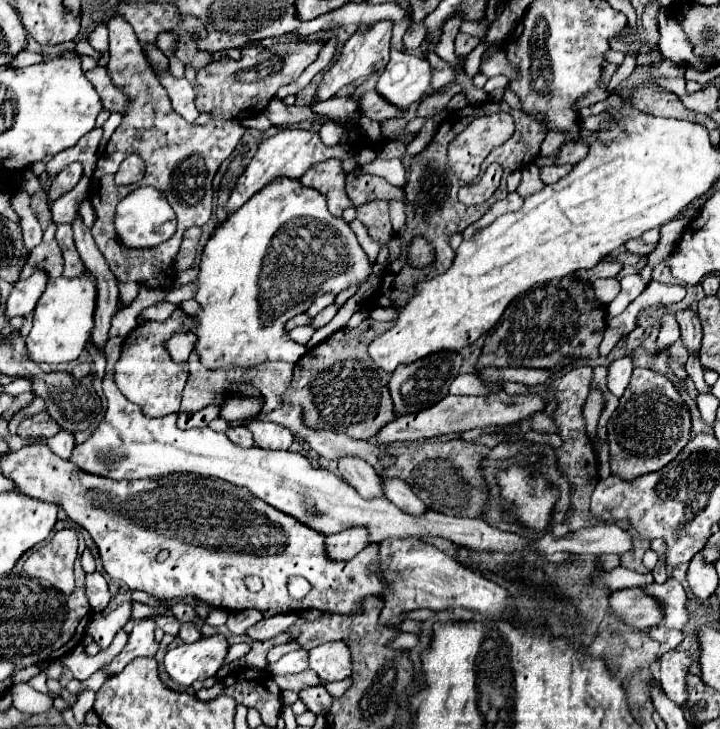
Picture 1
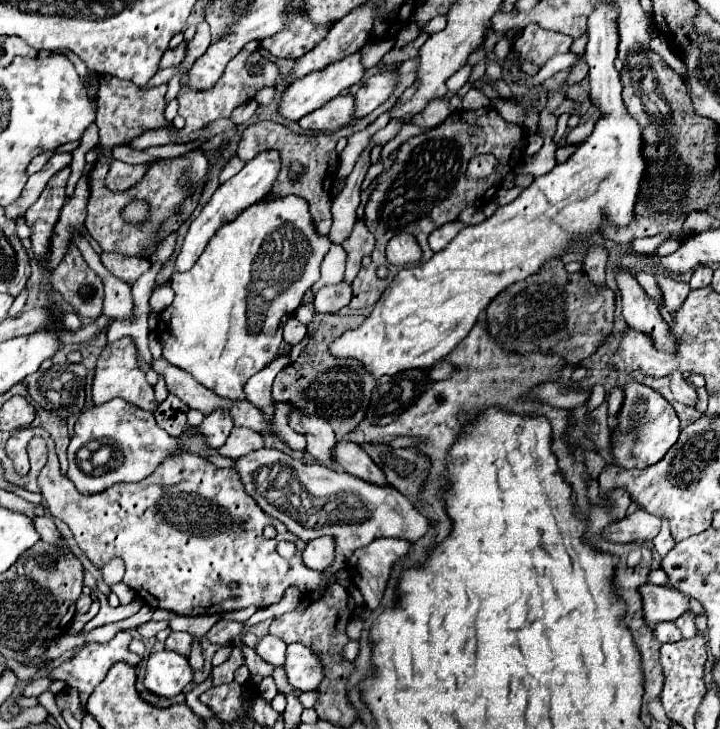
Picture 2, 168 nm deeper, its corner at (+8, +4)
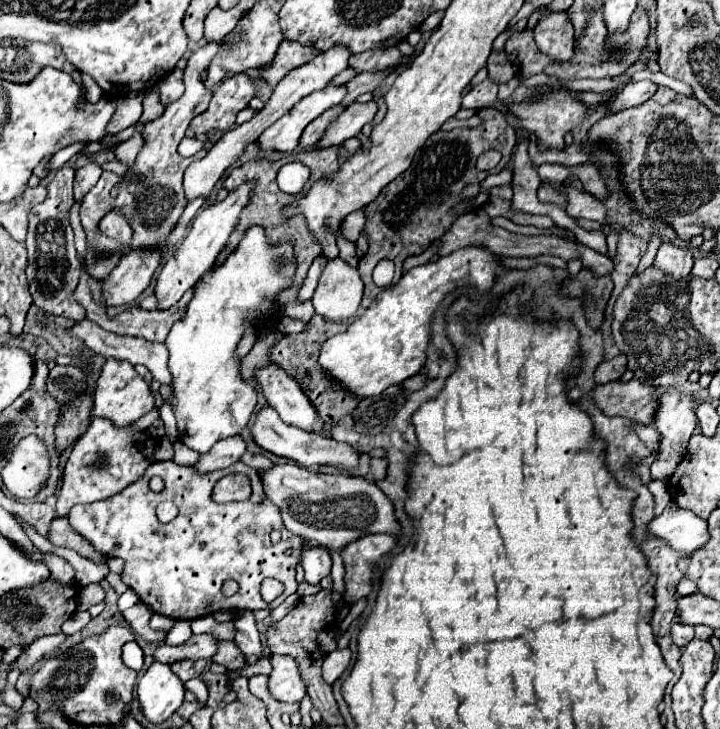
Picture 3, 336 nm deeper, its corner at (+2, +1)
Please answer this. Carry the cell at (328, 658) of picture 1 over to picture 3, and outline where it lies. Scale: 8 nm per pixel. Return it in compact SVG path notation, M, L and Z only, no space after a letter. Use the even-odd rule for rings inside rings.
M271 656L271 674L267 688L279 702L299 702L305 696L305 684L299 676L297 662L291 656Z

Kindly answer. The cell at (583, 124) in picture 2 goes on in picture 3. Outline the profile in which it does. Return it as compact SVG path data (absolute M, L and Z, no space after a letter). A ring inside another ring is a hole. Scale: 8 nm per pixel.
M641 80L641 82L629 82L623 92L617 92L615 98L609 102L609 110L611 112L619 112L619 110L625 110L625 108L631 108L631 106L639 106L643 102L647 102L655 90L659 86L651 80Z

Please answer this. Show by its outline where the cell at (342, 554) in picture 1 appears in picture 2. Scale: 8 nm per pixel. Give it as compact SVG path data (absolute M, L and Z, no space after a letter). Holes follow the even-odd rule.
M319 537L307 543L307 549L303 551L303 561L307 567L315 571L325 571L335 559L335 539L331 537Z

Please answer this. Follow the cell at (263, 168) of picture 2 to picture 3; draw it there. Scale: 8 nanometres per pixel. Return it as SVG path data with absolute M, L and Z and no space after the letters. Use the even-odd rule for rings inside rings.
M245 182L243 186L239 186L233 194L229 194L223 202L207 206L205 210L201 210L193 224L191 230L187 234L187 238L181 242L181 246L177 246L177 250L173 252L173 256L165 262L161 274L157 276L155 282L155 298L157 298L157 310L169 310L173 304L177 304L181 300L181 296L207 272L211 270L211 266L215 264L219 252L223 250L225 242L229 240L229 234L233 232L241 210L245 208L245 204L249 202L251 196L251 182Z

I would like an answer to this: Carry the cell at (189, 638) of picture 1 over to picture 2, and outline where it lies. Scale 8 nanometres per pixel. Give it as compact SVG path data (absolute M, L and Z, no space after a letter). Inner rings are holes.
M173 631L165 641L165 649L179 651L181 655L189 655L189 647L191 647L191 635L183 631Z

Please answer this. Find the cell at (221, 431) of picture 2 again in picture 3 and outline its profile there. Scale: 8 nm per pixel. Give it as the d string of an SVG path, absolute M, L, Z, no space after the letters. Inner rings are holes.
M253 226L225 264L211 268L197 282L187 316L171 328L165 340L173 376L173 398L167 402L177 418L179 440L187 448L205 454L215 442L235 436L247 426L257 404L257 392L243 382L235 350L245 328L263 322L273 296L291 286L293 274L293 246L287 242L271 246L265 230ZM245 316L251 318L249 324L245 324Z

